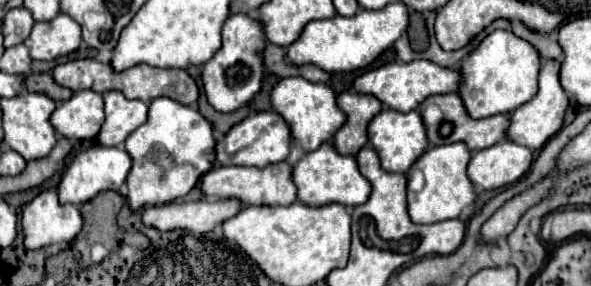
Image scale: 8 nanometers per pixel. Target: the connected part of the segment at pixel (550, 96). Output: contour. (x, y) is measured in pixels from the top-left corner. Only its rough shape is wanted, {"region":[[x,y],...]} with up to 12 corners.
{"region":[[560,61],[540,69],[534,99],[510,115],[508,139],[540,149],[564,123]]}

